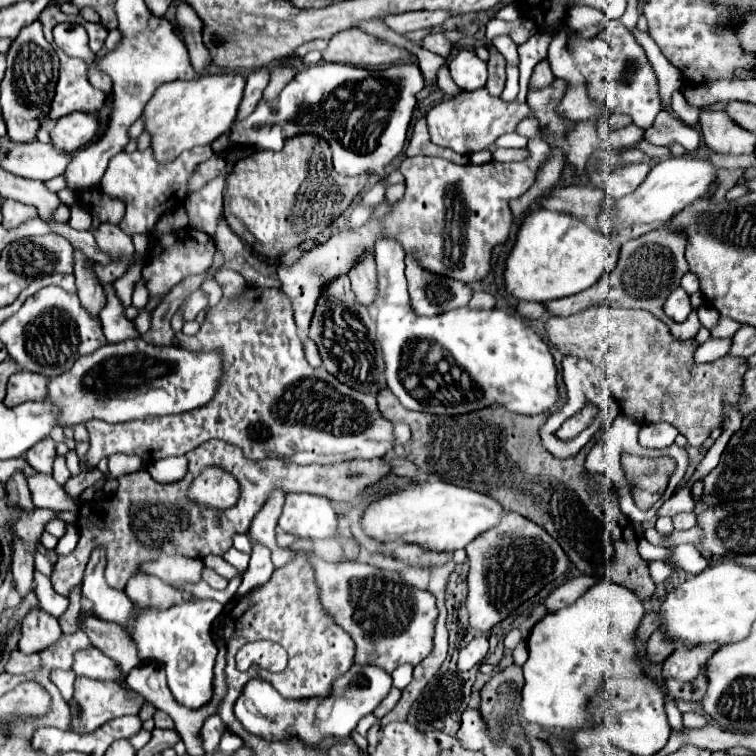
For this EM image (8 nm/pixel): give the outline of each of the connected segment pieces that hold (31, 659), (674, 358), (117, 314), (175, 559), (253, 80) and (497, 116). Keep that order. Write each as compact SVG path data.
M15 648L11 652L9 662L5 664L5 672L7 674L25 674L25 672L37 668L37 664L39 664L37 654L23 654L23 652L19 652L19 648Z
M593 306L573 316L547 320L549 340L565 356L591 360L625 416L647 422L669 422L689 442L701 446L713 428L721 426L725 404L737 408L747 364L743 358L723 356L711 364L695 364L695 340L675 340L659 318L647 310Z
M107 286L105 294L107 294L107 306L101 310L99 318L101 318L103 334L107 342L123 342L129 338L137 338L139 332L135 324L123 316L123 304L115 296L113 286Z
M161 556L159 560L145 562L143 570L151 576L161 578L171 586L181 586L181 584L195 584L201 580L203 562L185 556Z
M265 68L251 70L247 74L247 86L245 86L245 92L243 92L243 98L241 98L241 104L239 104L239 112L237 112L235 122L245 120L249 116L249 112L253 112L253 108L261 100L261 94L263 94L267 82L269 82L269 72Z
M485 88L473 90L473 92L461 92L455 98L443 100L441 104L433 106L425 120L429 126L431 142L437 146L447 146L459 154L473 154L479 150L487 150L493 140L507 132L515 132L519 120L533 116L527 104L519 102L503 102L501 98L491 96Z

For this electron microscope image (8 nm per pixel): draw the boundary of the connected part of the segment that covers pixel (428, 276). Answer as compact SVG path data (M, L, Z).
M409 256L405 264L411 306L419 316L437 316L461 308L471 300L473 292L467 284L451 278L441 278L419 268L415 256Z

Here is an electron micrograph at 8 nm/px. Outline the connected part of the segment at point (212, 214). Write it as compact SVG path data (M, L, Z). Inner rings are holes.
M225 178L211 180L205 188L189 196L191 226L207 232L209 236L215 234L217 218L223 212L223 184L225 184Z

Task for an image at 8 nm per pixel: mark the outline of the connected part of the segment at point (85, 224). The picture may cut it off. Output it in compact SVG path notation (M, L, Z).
M73 204L69 226L75 230L91 230L91 214L87 214L85 208L81 208L79 204Z

